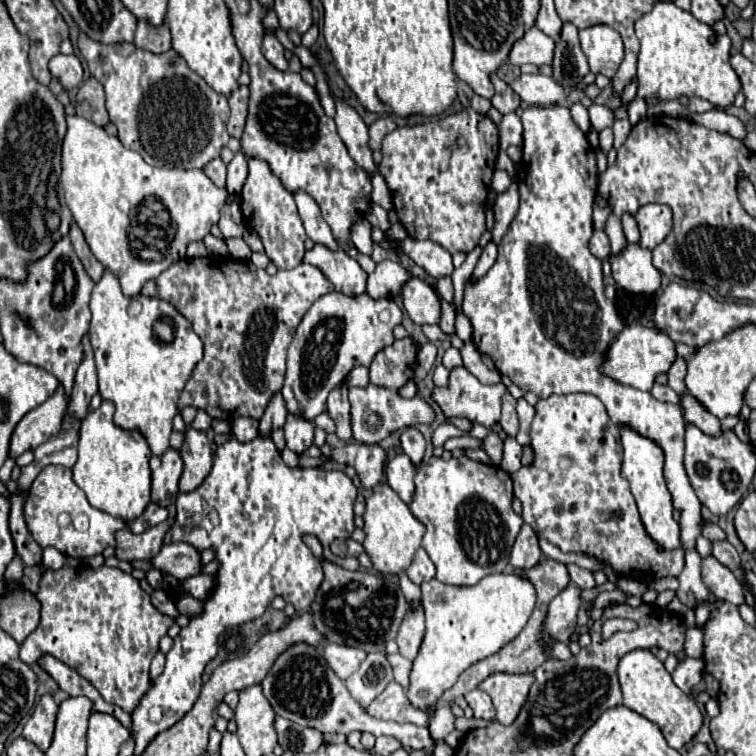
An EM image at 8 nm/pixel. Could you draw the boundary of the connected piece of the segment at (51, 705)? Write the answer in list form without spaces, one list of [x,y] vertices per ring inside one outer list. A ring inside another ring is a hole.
[[[43,695],[29,717],[29,721],[23,727],[23,737],[33,741],[41,751],[47,751],[53,741],[55,731],[55,715],[57,715],[57,703],[51,695]]]

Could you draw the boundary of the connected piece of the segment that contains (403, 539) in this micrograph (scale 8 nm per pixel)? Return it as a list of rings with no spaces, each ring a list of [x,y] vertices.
[[[381,483],[373,489],[373,495],[367,499],[367,511],[363,519],[363,531],[367,535],[363,547],[373,561],[373,567],[383,575],[395,575],[397,571],[407,569],[413,559],[413,551],[417,551],[417,547],[421,545],[421,537],[425,535],[425,525],[409,511],[409,505],[403,503],[401,497],[387,483]]]

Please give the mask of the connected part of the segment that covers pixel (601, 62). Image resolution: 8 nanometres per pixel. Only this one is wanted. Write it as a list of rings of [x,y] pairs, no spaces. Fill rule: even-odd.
[[[593,25],[579,31],[579,41],[591,71],[613,79],[623,61],[621,35],[609,25]]]

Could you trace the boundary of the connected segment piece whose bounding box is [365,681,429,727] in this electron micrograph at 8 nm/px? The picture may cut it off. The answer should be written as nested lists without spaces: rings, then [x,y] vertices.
[[[389,683],[387,689],[373,699],[373,703],[365,709],[371,717],[385,719],[385,721],[399,721],[399,723],[415,723],[419,727],[429,725],[429,715],[425,711],[417,711],[407,699],[405,691],[399,683]]]

